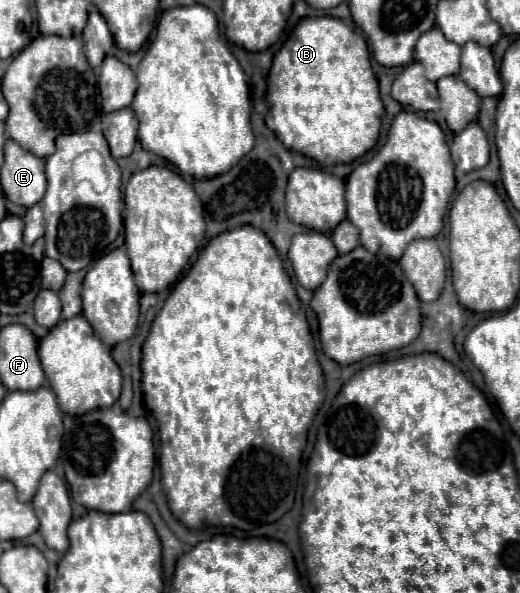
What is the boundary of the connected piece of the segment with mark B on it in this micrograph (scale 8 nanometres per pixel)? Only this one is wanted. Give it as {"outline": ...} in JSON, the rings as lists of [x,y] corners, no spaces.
{"outline":[[[331,16],[303,18],[297,24],[283,48],[273,58],[266,100],[269,106],[265,118],[267,127],[289,150],[295,150],[323,167],[351,163],[367,150],[371,150],[379,138],[381,118],[385,114],[383,102],[379,98],[377,78],[371,70],[371,58],[365,38],[349,28],[343,20]]]}

